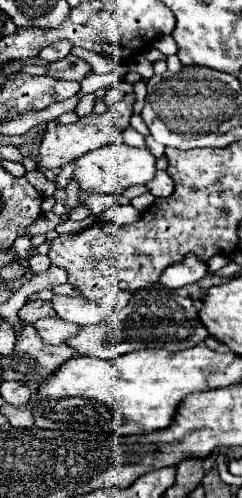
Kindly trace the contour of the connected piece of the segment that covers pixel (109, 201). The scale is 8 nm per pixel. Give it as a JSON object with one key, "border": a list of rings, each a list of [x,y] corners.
{"border":[[[81,193],[81,201],[85,203],[85,207],[91,209],[91,213],[99,215],[99,213],[105,213],[107,209],[115,207],[117,197],[115,197],[115,195],[91,195],[91,193]]]}

